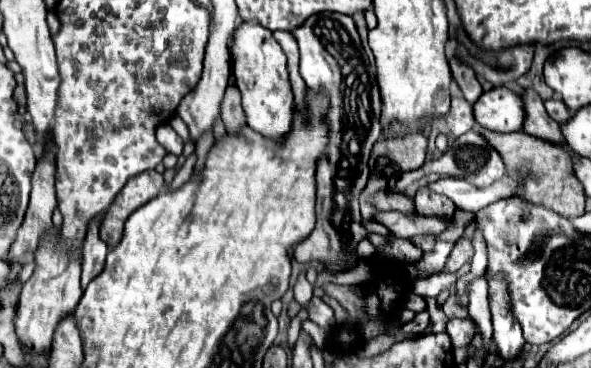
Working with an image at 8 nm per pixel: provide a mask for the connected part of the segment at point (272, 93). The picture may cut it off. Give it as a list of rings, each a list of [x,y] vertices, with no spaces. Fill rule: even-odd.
[[[241,22],[235,28],[235,40],[231,44],[233,56],[233,74],[237,88],[243,96],[243,110],[247,116],[247,126],[271,140],[281,140],[289,134],[293,126],[293,92],[287,72],[287,56],[273,38],[271,30],[265,30],[259,24]]]

